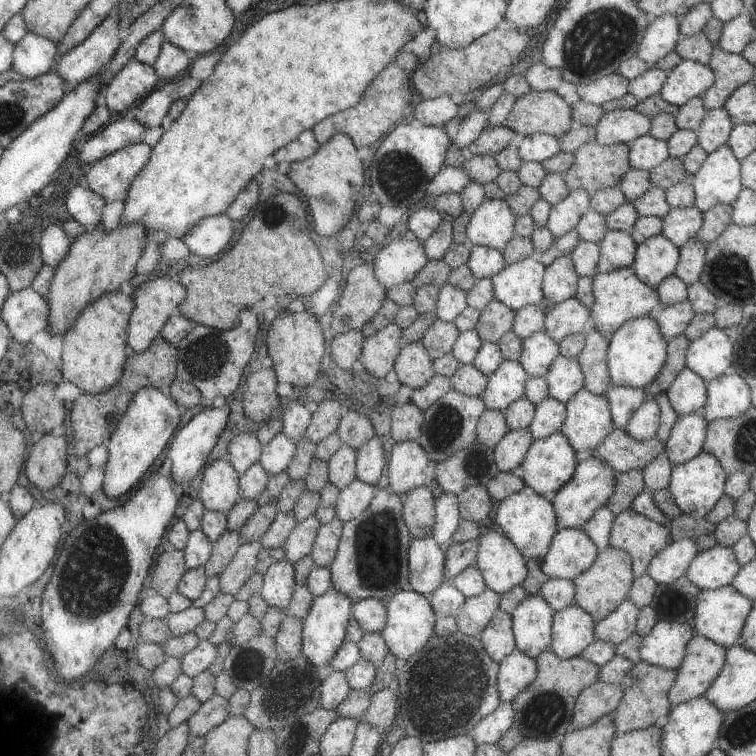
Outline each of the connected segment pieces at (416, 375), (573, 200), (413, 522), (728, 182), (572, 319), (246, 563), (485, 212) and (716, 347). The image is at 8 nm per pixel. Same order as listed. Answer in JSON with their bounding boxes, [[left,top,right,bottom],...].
[[392,341,434,389],[545,190,590,238],[401,485,434,538],[688,144,742,212],[543,297,590,342],[218,541,262,596],[465,199,516,251],[684,327,732,383]]

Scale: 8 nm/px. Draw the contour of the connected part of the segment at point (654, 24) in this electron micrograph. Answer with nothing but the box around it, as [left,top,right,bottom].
[635,14,679,67]

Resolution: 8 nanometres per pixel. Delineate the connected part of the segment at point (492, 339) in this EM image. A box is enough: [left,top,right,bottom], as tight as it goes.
[474,299,514,343]

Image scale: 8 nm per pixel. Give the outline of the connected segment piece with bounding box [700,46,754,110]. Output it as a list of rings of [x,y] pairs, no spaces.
[[[716,46],[711,50],[707,66],[713,72],[714,81],[700,96],[705,110],[721,108],[731,92],[742,84],[749,83],[754,73],[754,65],[745,62],[740,54],[723,52],[721,48],[717,48]]]

